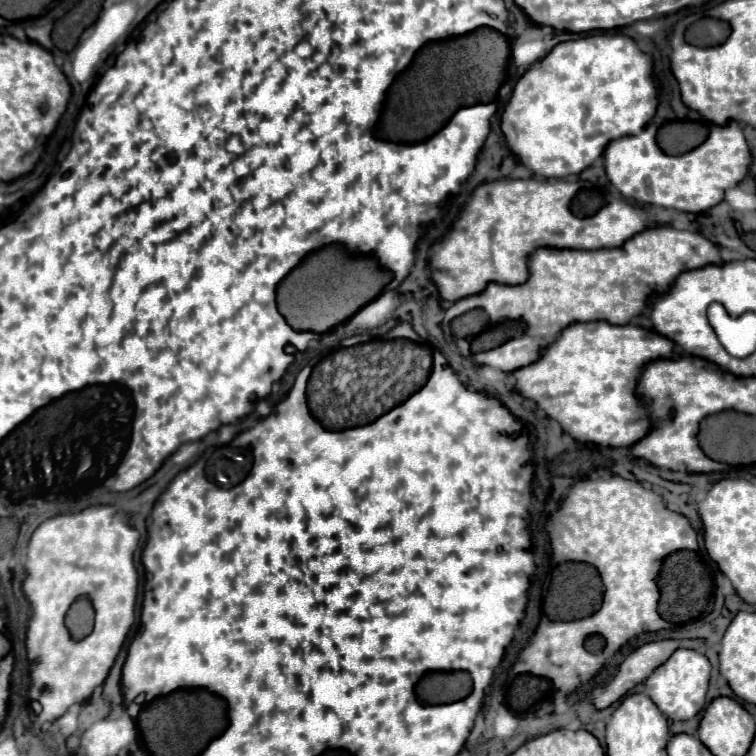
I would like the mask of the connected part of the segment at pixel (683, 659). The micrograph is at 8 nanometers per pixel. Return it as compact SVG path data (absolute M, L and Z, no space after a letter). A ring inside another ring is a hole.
M678 649L664 665L660 665L646 681L646 695L654 701L654 705L662 711L666 719L686 721L696 717L706 705L706 691L710 681L710 661L700 651Z

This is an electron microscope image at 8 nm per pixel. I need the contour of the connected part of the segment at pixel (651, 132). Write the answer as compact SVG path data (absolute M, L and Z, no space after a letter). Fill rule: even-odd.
M738 121L714 125L710 137L700 147L678 157L666 155L658 147L656 133L658 125L651 122L640 135L620 137L604 151L606 175L626 199L698 213L718 205L724 199L724 193L748 175L752 153Z

